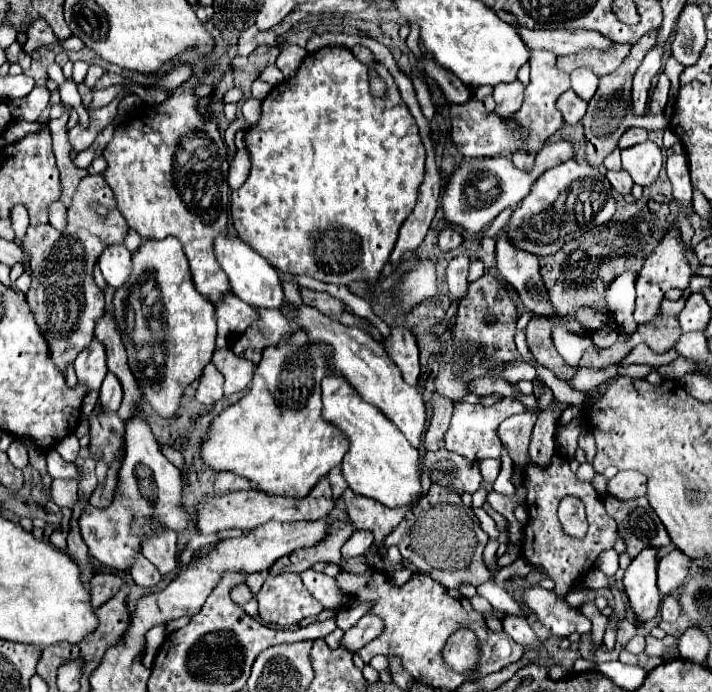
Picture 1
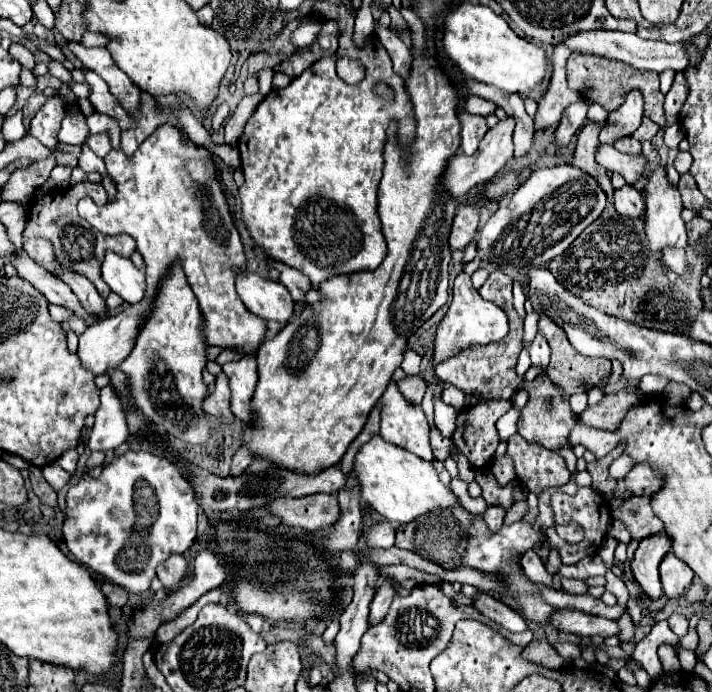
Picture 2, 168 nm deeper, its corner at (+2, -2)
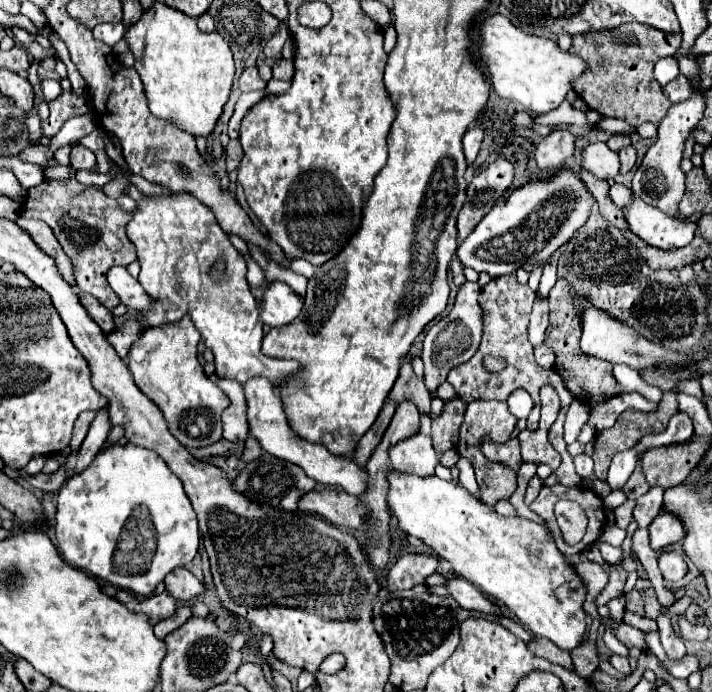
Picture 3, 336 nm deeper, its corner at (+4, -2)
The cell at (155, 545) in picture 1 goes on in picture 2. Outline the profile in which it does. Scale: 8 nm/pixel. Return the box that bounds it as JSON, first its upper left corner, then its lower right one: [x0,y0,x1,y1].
[157,554,187,590]

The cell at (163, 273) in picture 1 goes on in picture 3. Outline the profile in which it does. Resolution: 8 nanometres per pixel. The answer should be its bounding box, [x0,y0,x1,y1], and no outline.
[129,316,229,448]

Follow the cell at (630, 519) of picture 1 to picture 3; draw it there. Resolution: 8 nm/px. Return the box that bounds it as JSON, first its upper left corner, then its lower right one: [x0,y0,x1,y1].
[633,486,665,528]

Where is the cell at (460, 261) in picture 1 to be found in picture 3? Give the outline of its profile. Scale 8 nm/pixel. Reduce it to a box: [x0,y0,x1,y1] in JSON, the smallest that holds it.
[423,282,483,394]

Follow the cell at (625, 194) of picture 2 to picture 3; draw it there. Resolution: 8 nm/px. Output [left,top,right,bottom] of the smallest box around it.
[623,198,695,250]

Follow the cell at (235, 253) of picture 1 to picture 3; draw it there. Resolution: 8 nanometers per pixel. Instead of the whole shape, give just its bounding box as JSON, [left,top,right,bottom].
[259,282,303,326]

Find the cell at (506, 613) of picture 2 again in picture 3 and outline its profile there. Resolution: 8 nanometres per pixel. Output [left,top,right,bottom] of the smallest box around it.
[447,578,497,614]

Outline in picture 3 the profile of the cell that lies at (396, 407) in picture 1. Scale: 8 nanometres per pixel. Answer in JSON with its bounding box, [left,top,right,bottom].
[389,434,437,476]

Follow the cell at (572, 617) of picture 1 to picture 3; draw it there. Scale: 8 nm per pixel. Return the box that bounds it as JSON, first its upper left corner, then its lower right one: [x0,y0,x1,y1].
[611,622,647,650]

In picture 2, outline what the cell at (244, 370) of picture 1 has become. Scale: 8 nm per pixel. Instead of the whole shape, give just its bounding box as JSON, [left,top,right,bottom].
[223,356,257,424]

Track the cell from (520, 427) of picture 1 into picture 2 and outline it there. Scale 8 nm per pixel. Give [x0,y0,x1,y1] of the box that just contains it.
[529,334,549,374]

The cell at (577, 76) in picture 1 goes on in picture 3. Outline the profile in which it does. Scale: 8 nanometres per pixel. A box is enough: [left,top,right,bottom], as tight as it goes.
[597,118,637,134]

